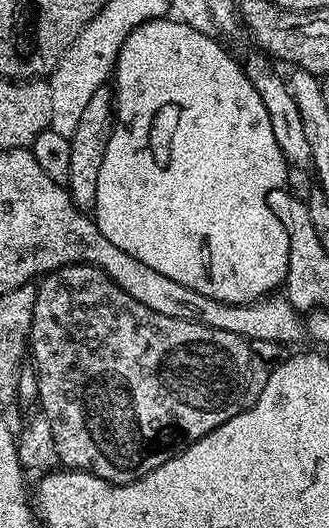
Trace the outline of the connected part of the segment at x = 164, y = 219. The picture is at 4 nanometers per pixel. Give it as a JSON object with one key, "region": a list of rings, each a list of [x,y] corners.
{"region":[[[176,18],[147,22],[136,28],[127,42],[123,42],[115,69],[115,123],[107,142],[107,154],[103,154],[103,167],[99,170],[95,219],[107,242],[119,246],[119,250],[131,254],[131,258],[139,258],[143,266],[159,270],[159,274],[171,278],[171,282],[191,286],[191,290],[199,290],[199,294],[219,302],[252,304],[254,300],[264,300],[266,296],[276,293],[285,283],[289,239],[283,222],[271,214],[267,198],[271,190],[286,183],[287,165],[279,150],[279,142],[275,142],[271,118],[267,118],[267,106],[263,106],[259,90],[251,86],[251,78],[247,78],[244,67],[238,61],[237,64],[233,61],[232,54],[220,42],[220,39],[207,34],[199,34],[199,30],[191,30],[191,26],[179,23]]]}

